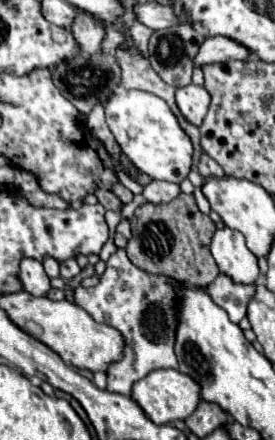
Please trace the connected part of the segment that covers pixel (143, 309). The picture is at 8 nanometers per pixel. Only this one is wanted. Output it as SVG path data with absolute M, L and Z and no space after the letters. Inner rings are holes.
M116 250L110 260L106 262L106 270L100 276L100 284L92 286L92 288L84 288L78 286L74 290L74 302L84 308L96 322L114 326L116 330L122 332L124 342L126 342L126 350L122 360L114 362L108 368L108 390L122 394L122 396L130 396L132 394L132 386L134 382L142 380L144 376L148 376L152 370L160 370L160 368L174 368L178 370L178 360L174 354L174 326L176 326L176 292L172 290L172 284L176 284L172 278L166 276L152 276L146 274L144 270L138 270L128 258L124 250Z

